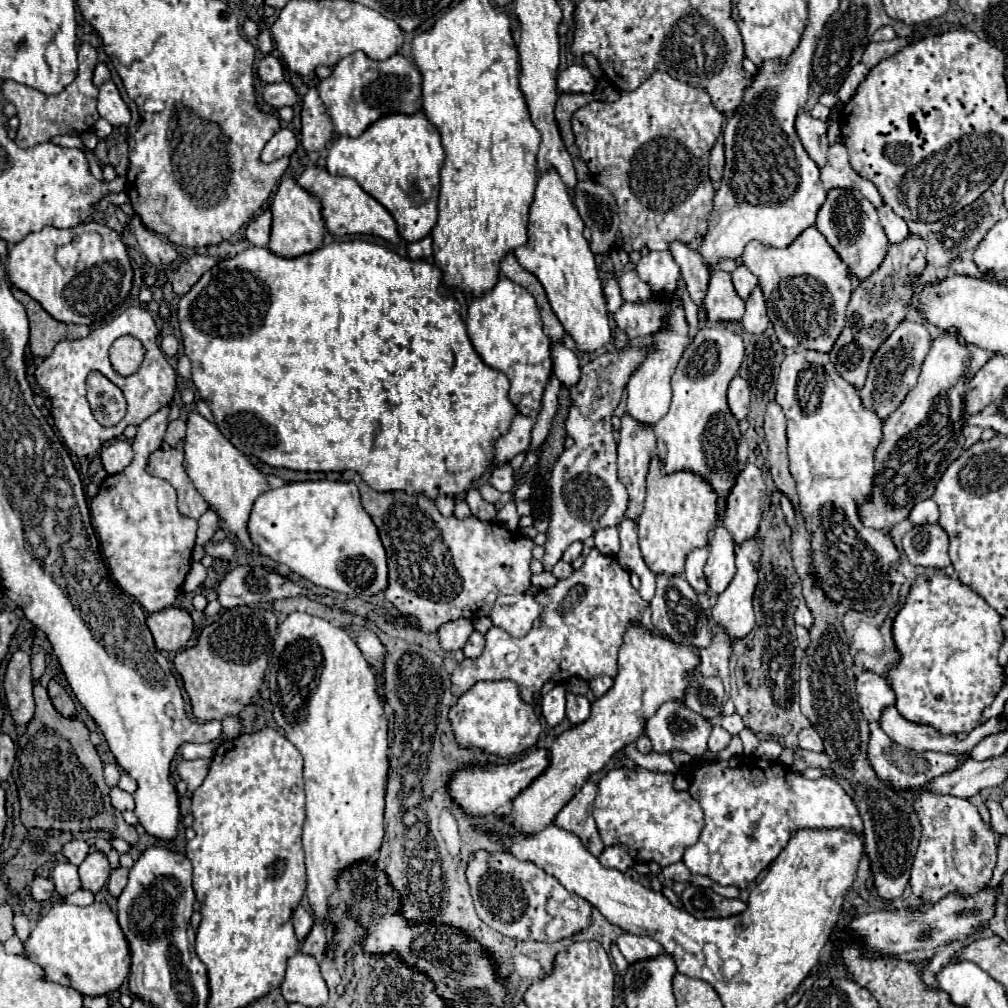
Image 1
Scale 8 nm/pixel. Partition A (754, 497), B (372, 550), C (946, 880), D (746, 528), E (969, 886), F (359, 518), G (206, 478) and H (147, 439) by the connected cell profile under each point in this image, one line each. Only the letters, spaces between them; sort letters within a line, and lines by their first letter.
A D
B F
C E
G
H

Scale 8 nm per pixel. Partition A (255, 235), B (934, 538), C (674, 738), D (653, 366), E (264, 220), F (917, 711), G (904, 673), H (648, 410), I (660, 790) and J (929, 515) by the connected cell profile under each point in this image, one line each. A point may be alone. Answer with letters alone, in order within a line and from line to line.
A E
B
C
D H
F G
I
J

